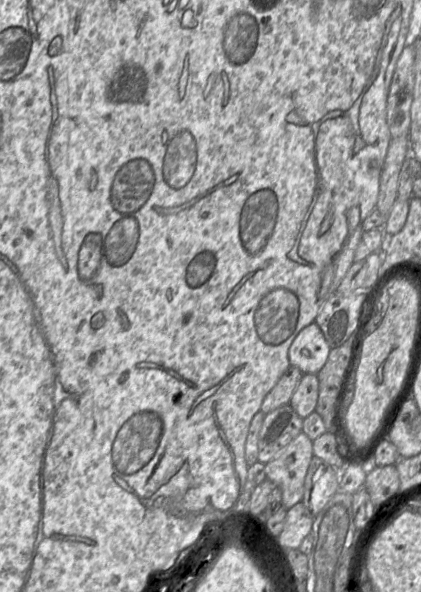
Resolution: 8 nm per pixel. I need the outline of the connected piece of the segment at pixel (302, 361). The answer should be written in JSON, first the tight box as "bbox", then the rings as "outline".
{"bbox":[288,322,330,374],"outline":[[[313,322],[292,342],[288,350],[289,362],[303,374],[317,374],[326,363],[330,350],[320,327]]]}

